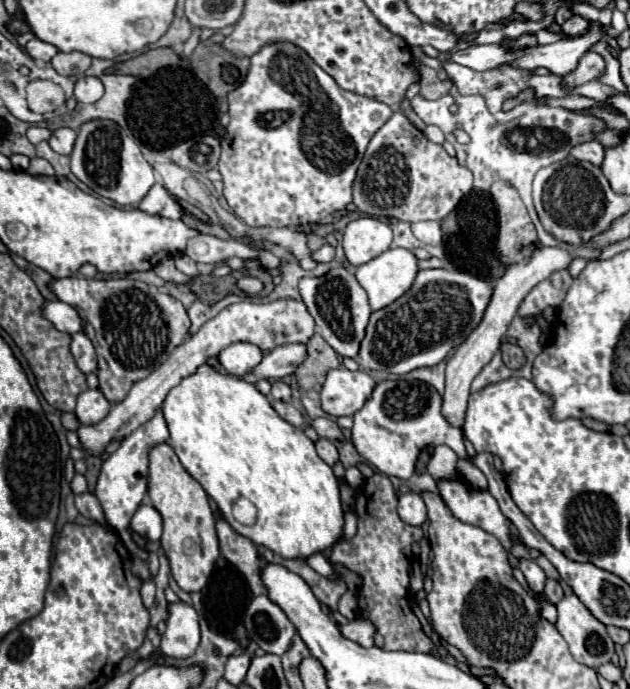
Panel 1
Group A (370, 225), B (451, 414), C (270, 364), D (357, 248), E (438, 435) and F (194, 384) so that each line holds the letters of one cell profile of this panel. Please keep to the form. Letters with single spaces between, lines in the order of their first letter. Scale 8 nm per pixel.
A D
B
C
E
F

